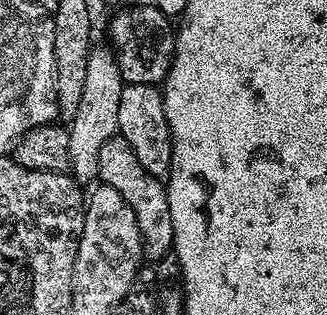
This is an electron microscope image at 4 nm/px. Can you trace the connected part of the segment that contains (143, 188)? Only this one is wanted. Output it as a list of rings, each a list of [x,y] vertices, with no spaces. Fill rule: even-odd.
[[[119,136],[106,140],[102,144],[102,152],[98,152],[98,164],[94,168],[95,173],[100,173],[99,181],[103,185],[114,188],[126,204],[130,204],[130,212],[138,220],[140,235],[149,247],[171,247],[174,240],[174,220],[170,220],[170,200],[168,199],[167,185],[161,179],[150,176],[146,168],[142,168],[138,156],[134,156],[134,148],[126,144],[126,140]]]

